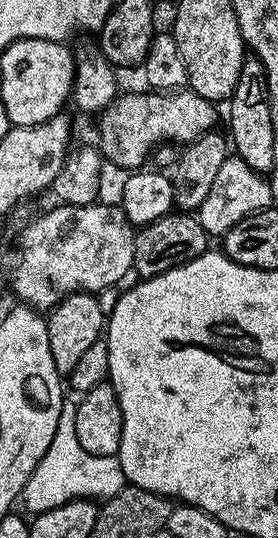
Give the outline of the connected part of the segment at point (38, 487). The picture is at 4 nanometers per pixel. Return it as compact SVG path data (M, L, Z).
M64 407L58 418L58 430L54 430L54 442L50 442L50 450L46 450L46 458L38 462L38 470L34 470L30 482L26 482L22 504L29 508L29 513L54 510L71 500L103 502L126 486L124 471L116 456L96 457L82 450L75 434L74 418L75 407Z

